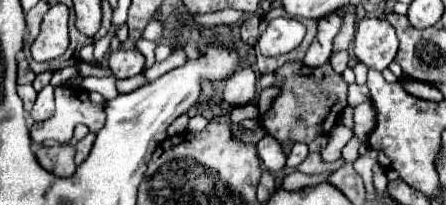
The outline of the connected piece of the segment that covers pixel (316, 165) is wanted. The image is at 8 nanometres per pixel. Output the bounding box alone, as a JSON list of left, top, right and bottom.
[297,153,345,175]

